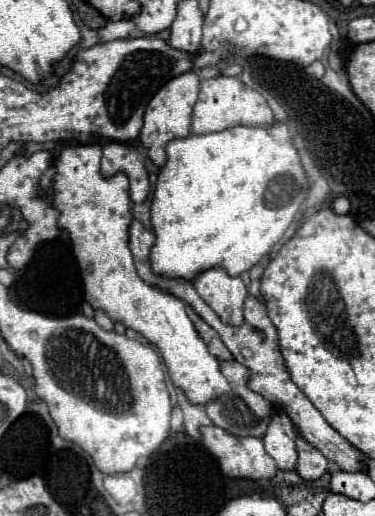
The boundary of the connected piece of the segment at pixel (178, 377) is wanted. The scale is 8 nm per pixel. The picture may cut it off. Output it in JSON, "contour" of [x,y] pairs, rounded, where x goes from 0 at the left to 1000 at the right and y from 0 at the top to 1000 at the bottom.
{"contour":[[[259,277],[179,285],[163,293],[157,308],[147,312],[152,335],[147,335],[147,351],[141,351],[141,397],[163,409],[157,440],[184,448],[184,455],[189,455],[195,490],[200,490],[200,502],[211,510],[211,521],[216,521],[227,583],[248,599],[280,603],[301,622],[317,622],[339,638],[376,645],[403,669],[413,669],[435,688],[435,700],[445,707],[445,719],[451,719],[461,746],[493,762],[504,781],[547,785],[557,777],[573,777],[589,766],[616,758],[605,734],[595,731],[595,723],[584,715],[584,700],[573,688],[557,684],[552,665],[531,653],[525,638],[515,634],[515,622],[499,614],[493,587],[456,568],[440,568],[440,564],[424,564],[424,560],[392,552],[365,533],[360,514],[355,514],[355,494],[349,494],[344,475],[339,475],[344,432],[355,424],[349,421],[349,390],[344,390],[344,347],[328,335],[312,335],[296,347],[269,343],[264,312],[269,312],[269,285]]]}

